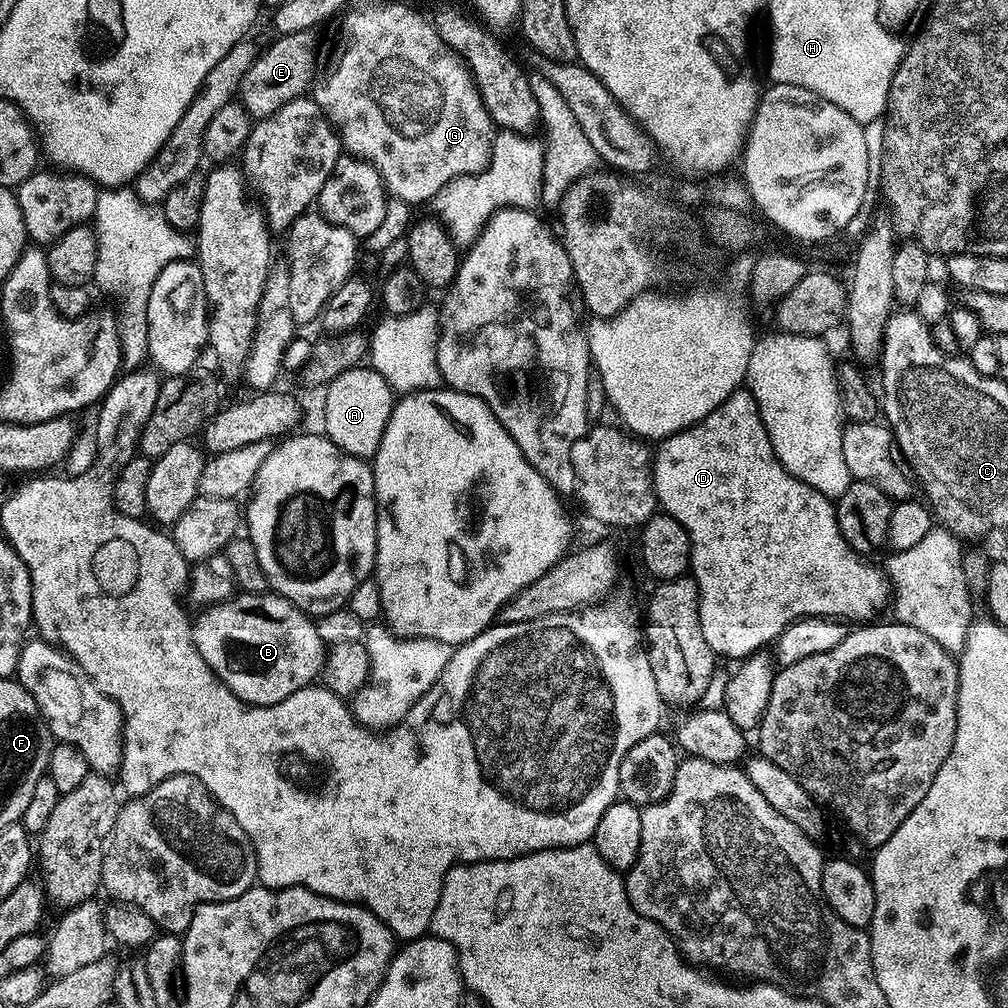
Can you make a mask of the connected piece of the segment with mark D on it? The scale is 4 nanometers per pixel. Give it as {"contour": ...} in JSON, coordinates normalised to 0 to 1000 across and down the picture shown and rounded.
{"contour":[[[732,387],[716,403],[712,403],[698,417],[693,417],[687,425],[678,425],[670,429],[662,437],[654,438],[649,448],[649,463],[647,466],[647,478],[651,481],[651,495],[654,503],[662,511],[667,512],[679,523],[681,530],[687,539],[687,559],[685,570],[690,576],[694,586],[694,616],[696,617],[696,630],[700,633],[700,641],[709,647],[711,652],[734,651],[741,653],[755,646],[757,639],[765,640],[776,625],[790,615],[799,613],[828,613],[833,617],[865,617],[877,602],[883,599],[883,576],[876,566],[873,567],[864,560],[864,555],[858,554],[854,549],[846,546],[835,534],[829,517],[829,501],[820,492],[816,492],[812,486],[800,482],[792,474],[788,474],[772,458],[768,446],[764,442],[764,435],[760,431],[760,423],[754,414],[754,408],[750,403],[750,397],[741,387]]]}

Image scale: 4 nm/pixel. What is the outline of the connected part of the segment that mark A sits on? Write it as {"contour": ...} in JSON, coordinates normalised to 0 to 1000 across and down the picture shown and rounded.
{"contour":[[[367,363],[348,365],[329,377],[321,391],[321,429],[325,436],[348,452],[360,456],[372,453],[393,398],[382,376]]]}

